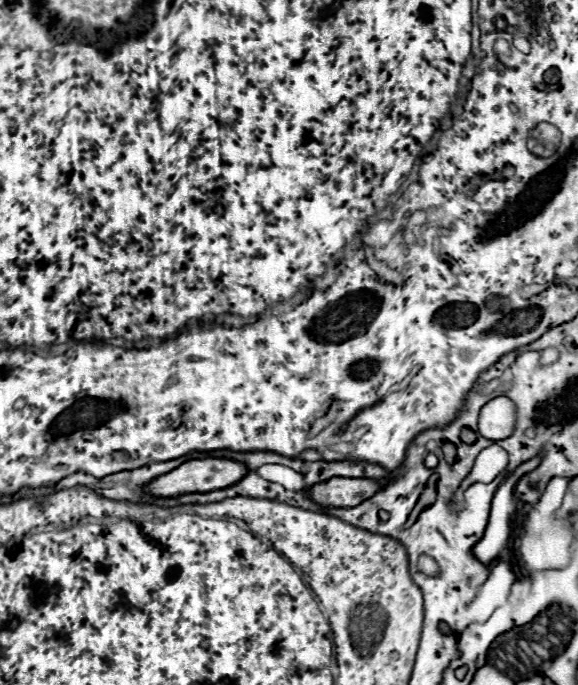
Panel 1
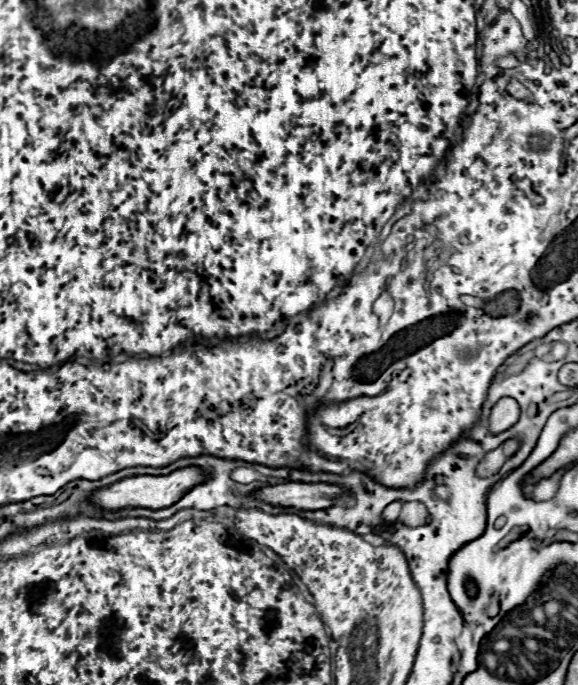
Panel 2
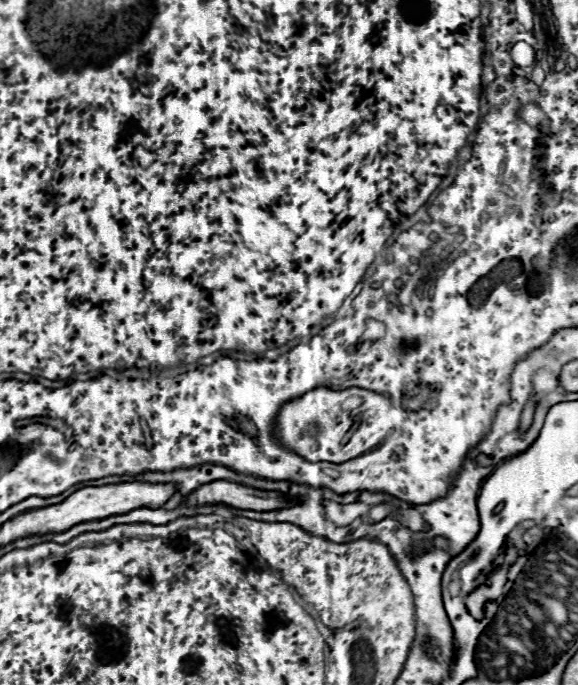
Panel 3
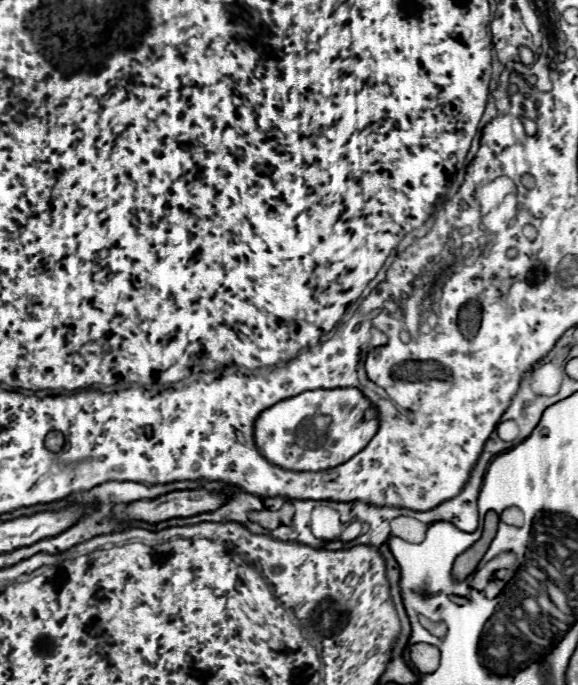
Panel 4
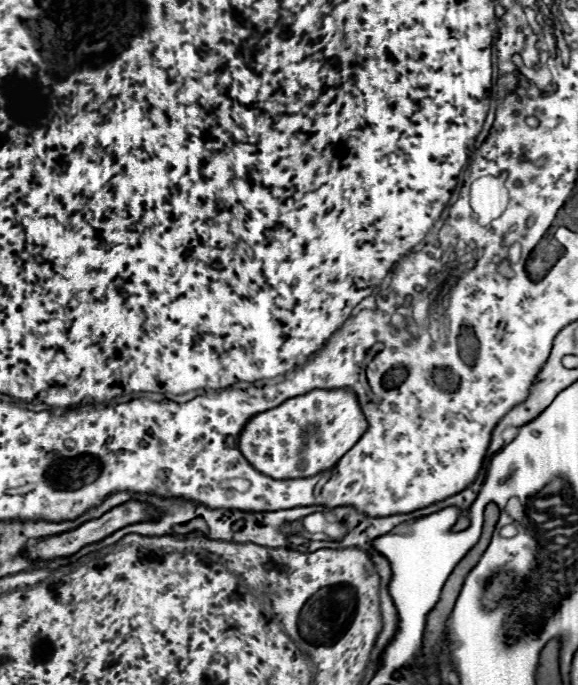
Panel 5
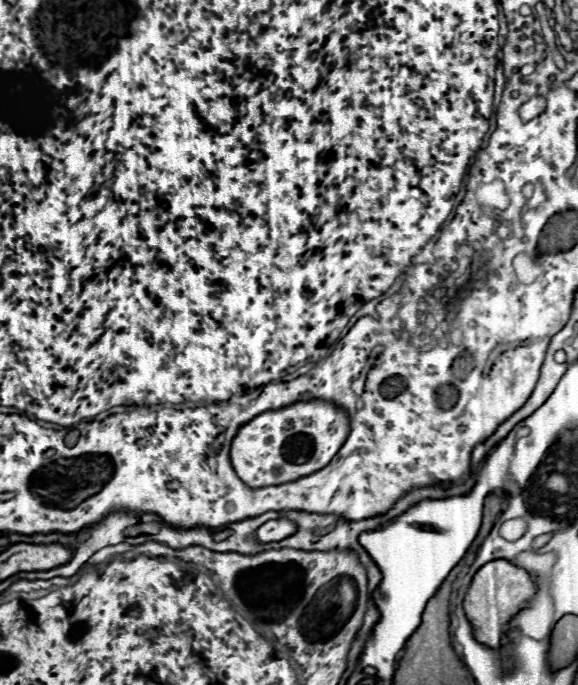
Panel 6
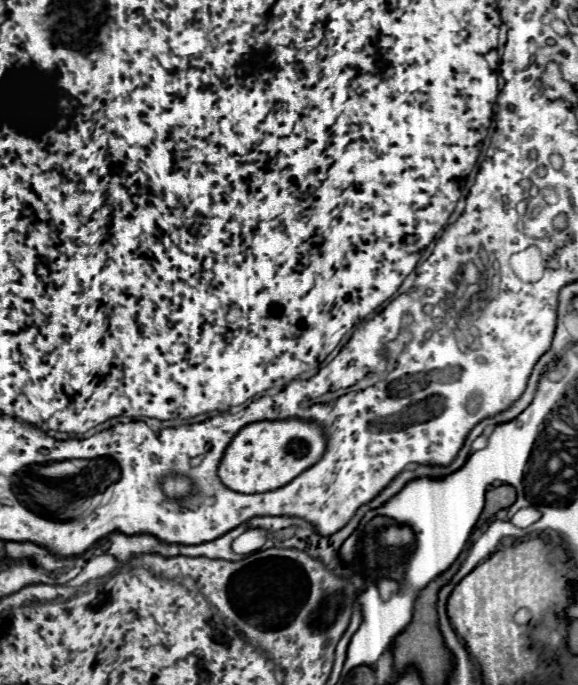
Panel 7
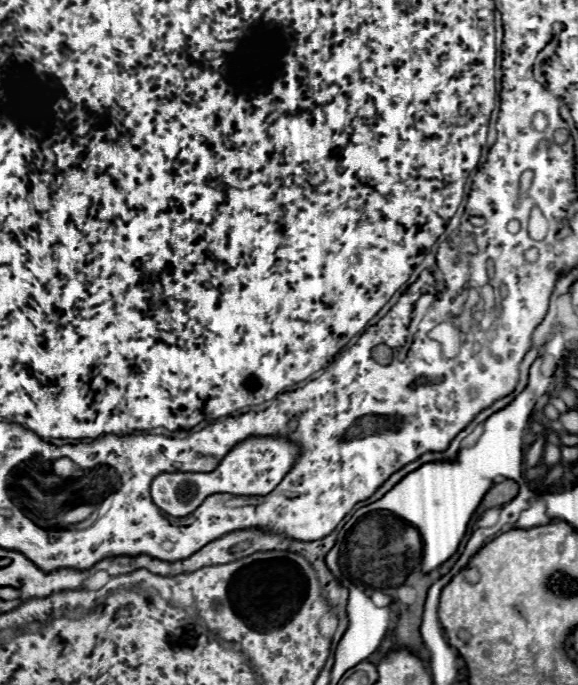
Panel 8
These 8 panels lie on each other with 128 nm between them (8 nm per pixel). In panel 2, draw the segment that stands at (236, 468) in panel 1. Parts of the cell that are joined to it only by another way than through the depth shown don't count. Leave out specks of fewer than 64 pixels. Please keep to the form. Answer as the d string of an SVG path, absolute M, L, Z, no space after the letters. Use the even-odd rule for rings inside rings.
M180 468L176 472L170 472L168 476L134 476L134 478L124 478L104 490L98 490L92 496L92 504L96 508L104 508L104 510L118 510L118 508L168 508L172 504L176 504L176 500L180 500L180 496L184 496L184 492L190 492L196 484L202 484L204 480L208 480L206 472L200 472L200 468Z

